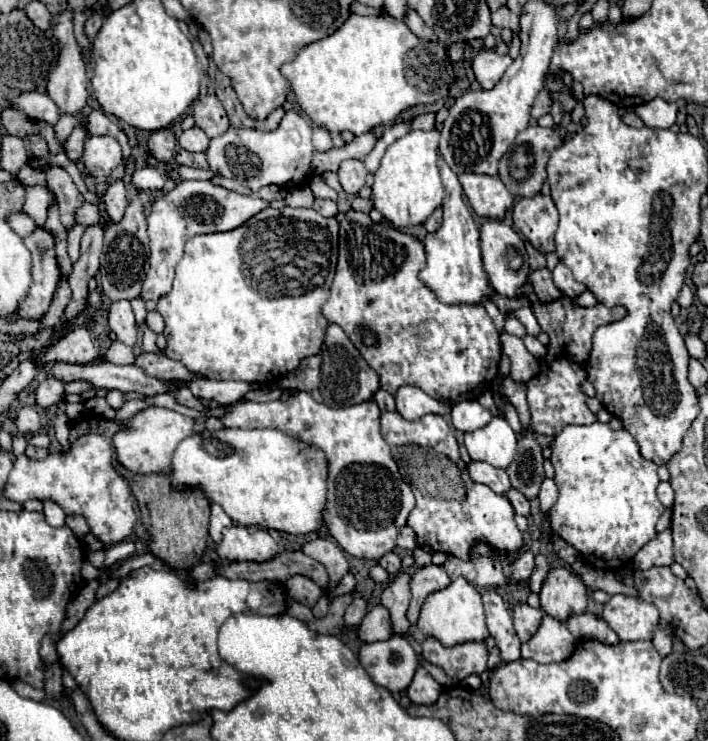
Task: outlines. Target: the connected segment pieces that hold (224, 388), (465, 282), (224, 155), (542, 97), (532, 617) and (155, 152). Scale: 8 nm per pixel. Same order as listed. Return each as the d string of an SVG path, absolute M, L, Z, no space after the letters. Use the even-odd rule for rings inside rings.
M199 378L189 382L191 392L203 400L203 402L217 402L219 406L227 406L227 404L235 404L239 400L243 400L243 396L253 388L253 384L249 382L237 382L237 380L209 380L209 378Z
M437 152L437 164L439 164L441 180L445 186L443 224L437 232L427 234L423 238L425 252L427 252L427 266L421 270L419 276L445 304L461 304L461 302L479 304L481 298L489 298L489 292L491 292L491 284L481 262L479 228L475 226L473 216L463 202L463 188L457 180L457 174L453 174L453 170L441 158L441 152Z
M295 110L285 112L285 116L281 118L277 130L271 132L263 132L257 128L229 128L225 134L211 138L209 148L207 148L207 162L211 172L217 172L225 178L239 178L239 182L243 182L247 188L251 188L253 192L257 192L263 186L281 186L281 188L289 188L289 186L303 186L305 182L309 182L311 178L311 158L313 158L313 144L311 144L311 124L297 114ZM237 170L243 170L245 176L241 176Z
M541 90L541 92L537 94L537 100L535 100L535 104L533 104L531 116L533 116L533 118L541 118L543 114L549 114L549 110L551 110L551 104L553 104L553 100L551 100L549 92L547 92L547 90Z
M515 604L513 606L513 624L521 642L527 642L541 624L541 610L531 608L529 604Z
M171 128L153 132L149 136L147 146L149 146L149 156L153 156L159 164L169 164L175 154L175 136L173 136Z

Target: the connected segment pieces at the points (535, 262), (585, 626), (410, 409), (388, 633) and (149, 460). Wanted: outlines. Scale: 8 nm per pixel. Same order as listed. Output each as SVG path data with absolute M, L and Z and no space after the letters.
M525 242L525 250L527 250L527 256L529 256L531 270L537 270L537 268L543 268L545 266L545 256L541 252L537 252L529 242Z
M573 614L567 620L567 626L575 638L595 638L599 642L605 642L609 646L617 646L619 638L617 634L607 626L605 620L595 618L593 614Z
M401 386L401 390L397 390L395 394L395 404L397 404L397 412L405 420L417 420L429 412L441 416L451 412L451 406L437 402L435 398L429 398L423 390L417 390L417 386Z
M381 604L373 606L359 626L359 638L363 642L389 640L393 636L393 628L391 628L391 620L387 626L387 618L389 618L389 610L385 606L381 606Z
M145 408L141 412L137 412L131 420L127 420L123 424L121 430L117 430L113 434L113 446L115 446L115 456L119 460L121 466L125 466L127 470L135 472L135 474L161 474L161 472L167 472L169 470L169 464L171 464L171 456L173 456L173 450L177 448L177 444L191 436L195 430L193 430L193 420L179 414L179 412L173 412L173 410L167 410L167 408Z

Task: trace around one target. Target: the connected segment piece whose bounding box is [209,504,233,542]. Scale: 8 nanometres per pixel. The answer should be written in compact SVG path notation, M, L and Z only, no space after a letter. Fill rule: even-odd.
M211 504L211 524L209 524L209 534L213 542L221 542L221 530L233 526L233 520L223 512L219 504Z

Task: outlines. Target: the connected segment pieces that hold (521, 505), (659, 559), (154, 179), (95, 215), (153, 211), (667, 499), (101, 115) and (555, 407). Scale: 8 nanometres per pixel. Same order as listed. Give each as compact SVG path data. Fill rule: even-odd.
M511 488L505 496L509 498L509 502L511 502L511 506L513 506L513 510L515 510L517 514L521 514L521 516L525 516L525 518L529 518L529 500L527 500L519 490Z
M671 530L659 532L633 558L633 568L635 570L649 570L653 566L671 566L671 564L673 564Z
M137 168L133 172L133 184L137 190L161 190L165 184L163 170L157 168Z
M83 204L83 206L77 210L75 218L77 218L79 224L85 224L85 226L89 226L89 224L99 224L99 210L97 210L97 206L93 206L93 204Z
M179 182L175 190L165 194L163 198L155 200L149 208L149 262L151 270L147 280L143 282L141 296L143 300L159 300L163 294L171 290L173 272L177 262L183 258L183 246L187 238L193 234L209 234L209 232L225 232L245 224L251 216L269 206L269 202L261 198L251 198L245 194L237 194L233 190L225 190L211 182Z
M661 482L659 486L657 486L657 498L661 500L661 504L665 506L665 508L671 508L673 506L673 488L671 488L671 484L669 482Z
M93 110L93 112L89 114L89 118L87 118L87 128L89 128L89 134L93 134L93 136L103 136L103 134L107 134L107 136L117 138L117 140L121 142L121 146L123 146L123 152L125 152L125 150L131 150L125 132L123 132L103 110Z
M525 284L519 296L527 296L527 294L533 300L533 312L543 332L547 332L551 338L547 356L541 360L541 372L529 382L529 390L527 390L533 432L545 436L557 436L569 424L593 424L597 418L587 408L585 404L587 396L579 388L579 384L587 378L585 362L591 352L591 336L599 326L621 320L627 314L627 310L623 306L607 308L603 304L597 304L593 308L581 308L575 306L569 298L561 298L551 304L541 304L535 296L531 296L531 288Z

